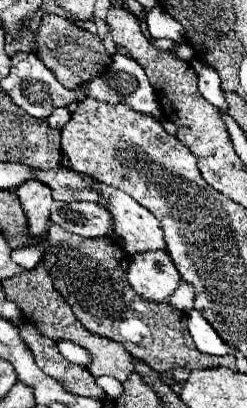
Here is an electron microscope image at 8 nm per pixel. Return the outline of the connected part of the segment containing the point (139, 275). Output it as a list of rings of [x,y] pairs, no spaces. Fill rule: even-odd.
[[[149,250],[133,254],[127,272],[128,282],[141,298],[167,302],[169,294],[179,288],[181,274],[169,252]]]

